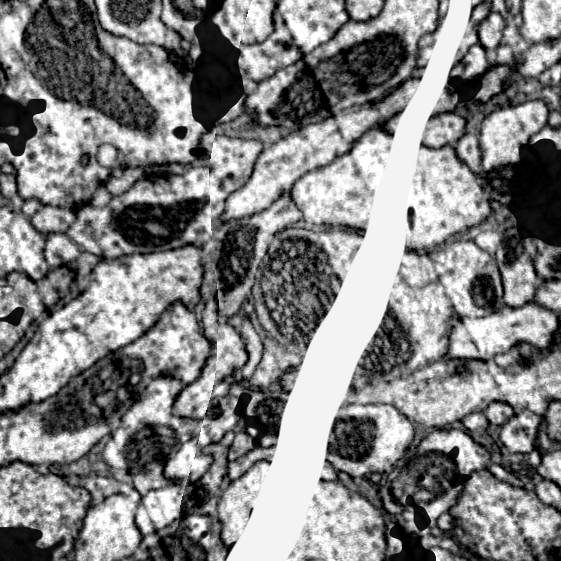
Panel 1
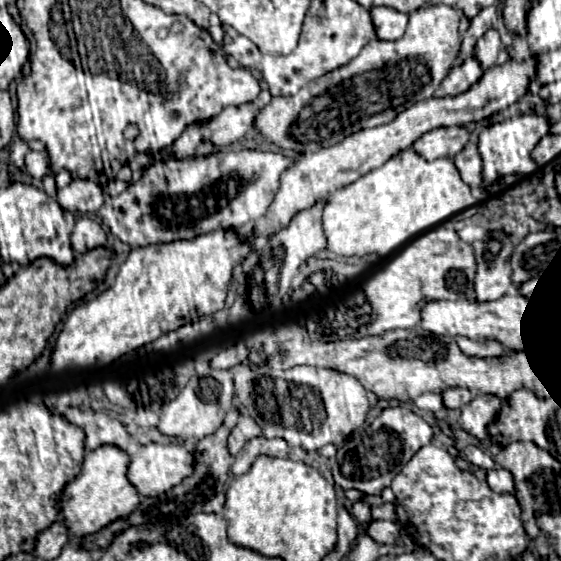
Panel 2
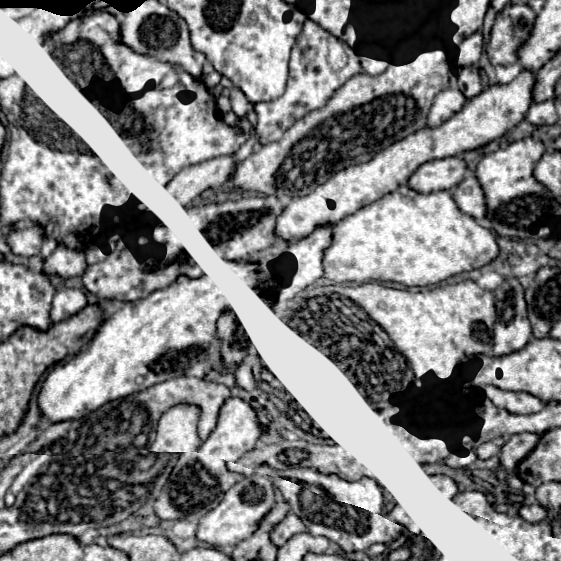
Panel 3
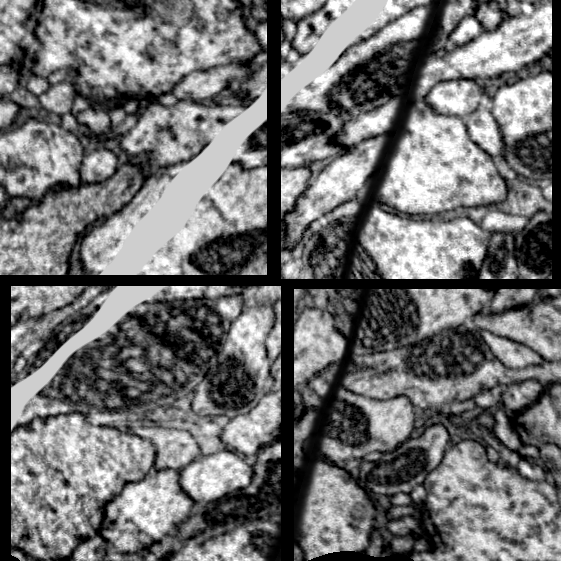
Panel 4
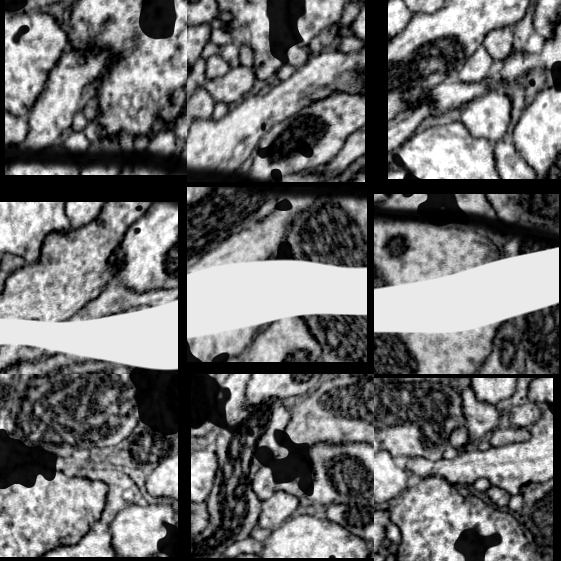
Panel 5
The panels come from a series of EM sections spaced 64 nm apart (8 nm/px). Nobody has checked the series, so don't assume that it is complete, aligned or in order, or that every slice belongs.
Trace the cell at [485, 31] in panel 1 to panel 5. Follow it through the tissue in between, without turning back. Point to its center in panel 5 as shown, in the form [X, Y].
[499, 43]

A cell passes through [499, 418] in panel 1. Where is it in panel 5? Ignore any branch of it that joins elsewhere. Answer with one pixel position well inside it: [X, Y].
[460, 437]

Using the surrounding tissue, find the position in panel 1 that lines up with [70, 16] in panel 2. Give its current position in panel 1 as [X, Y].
[44, 47]

